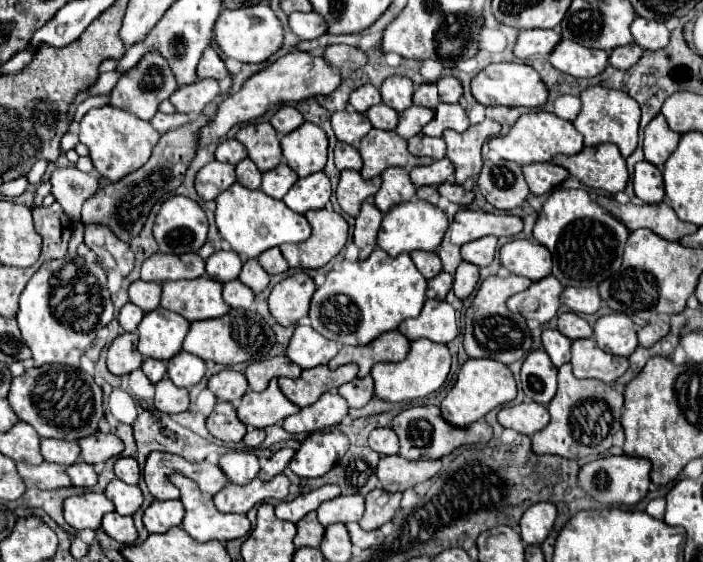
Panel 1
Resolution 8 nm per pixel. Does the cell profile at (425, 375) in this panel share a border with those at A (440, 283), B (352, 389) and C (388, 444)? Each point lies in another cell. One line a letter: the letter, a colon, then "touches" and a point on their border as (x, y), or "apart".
A: apart
B: touches (373, 384)
C: apart

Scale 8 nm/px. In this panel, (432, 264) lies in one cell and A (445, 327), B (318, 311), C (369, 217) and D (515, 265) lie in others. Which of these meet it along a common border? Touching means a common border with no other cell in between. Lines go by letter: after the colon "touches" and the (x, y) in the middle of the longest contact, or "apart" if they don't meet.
A: apart
B: touches (416, 267)
C: apart
D: apart

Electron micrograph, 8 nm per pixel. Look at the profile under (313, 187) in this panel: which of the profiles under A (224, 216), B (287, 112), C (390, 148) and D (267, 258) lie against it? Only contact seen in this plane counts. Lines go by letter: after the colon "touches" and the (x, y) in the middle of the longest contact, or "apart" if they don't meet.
A: touches (292, 209)
B: apart
C: apart
D: apart

